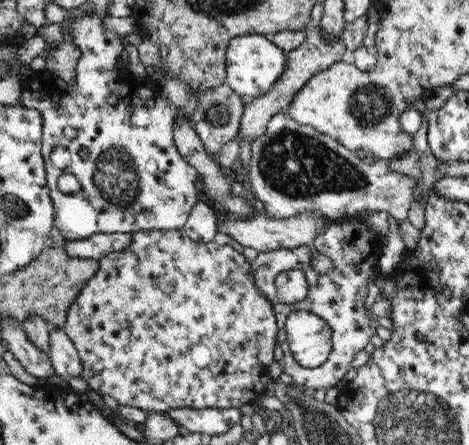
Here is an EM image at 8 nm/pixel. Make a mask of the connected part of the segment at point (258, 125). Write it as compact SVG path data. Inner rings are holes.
M308 24L305 27L305 42L286 54L286 68L282 77L278 78L277 82L273 84L273 87L264 96L245 99L243 118L239 122L239 125L241 125L239 126L240 132L235 140L239 142L245 139L253 142L262 135L265 135L269 120L272 120L276 114L285 112L310 78L327 70L335 62L342 60L346 51L342 34L339 34L337 38L333 38L333 40L327 40L323 33L320 30L320 25L313 27Z

